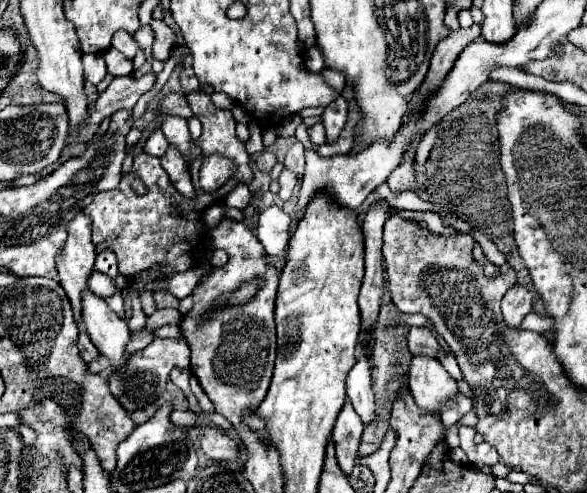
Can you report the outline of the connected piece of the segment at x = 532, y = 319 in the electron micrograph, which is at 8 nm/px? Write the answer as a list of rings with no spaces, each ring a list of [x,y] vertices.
[[[530,312],[524,320],[522,320],[522,330],[534,330],[534,332],[540,332],[540,334],[544,334],[544,332],[552,332],[552,328],[554,328],[554,324],[552,324],[554,320],[550,318],[550,316],[540,316],[540,314],[536,314],[536,312]]]

